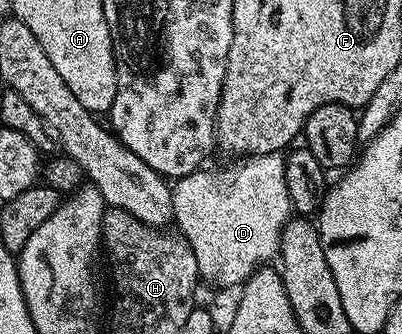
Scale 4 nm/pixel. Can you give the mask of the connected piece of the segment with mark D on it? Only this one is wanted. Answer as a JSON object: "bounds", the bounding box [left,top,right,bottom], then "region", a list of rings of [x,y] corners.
{"bounds":[170,154,293,287],"region":[[[282,154],[244,156],[236,163],[232,172],[208,167],[192,171],[170,188],[173,221],[191,245],[198,276],[223,287],[242,286],[258,268],[276,258],[282,230],[293,213]]]}

